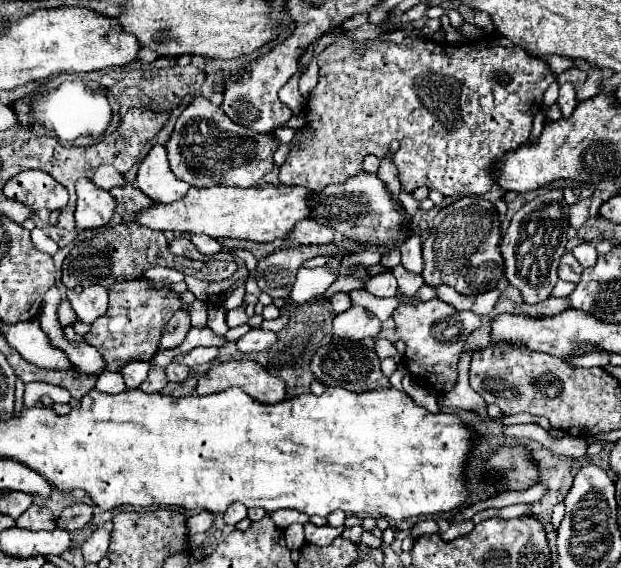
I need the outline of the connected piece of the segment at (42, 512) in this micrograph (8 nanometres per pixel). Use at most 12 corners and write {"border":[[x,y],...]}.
{"border":[[32,504],[16,524],[28,530],[54,530],[50,508]]}

